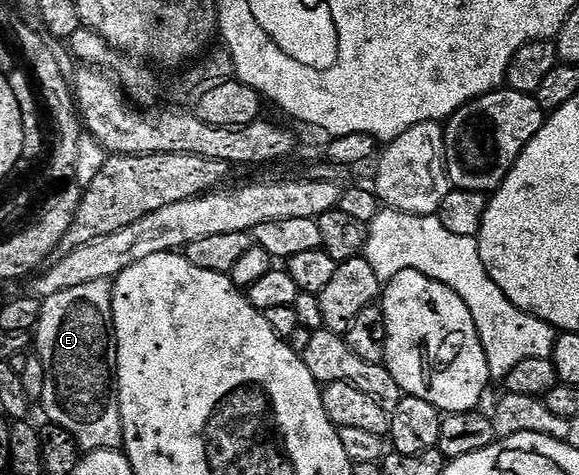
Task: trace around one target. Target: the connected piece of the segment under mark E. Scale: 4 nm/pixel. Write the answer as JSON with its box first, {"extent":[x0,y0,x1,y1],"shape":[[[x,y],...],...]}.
{"extent":[35,281,123,451],"shape":[[[93,281],[44,299],[41,319],[35,327],[35,350],[45,369],[39,402],[41,406],[45,405],[48,421],[67,428],[82,451],[118,449],[123,443],[123,428],[117,399],[112,285]]]}

